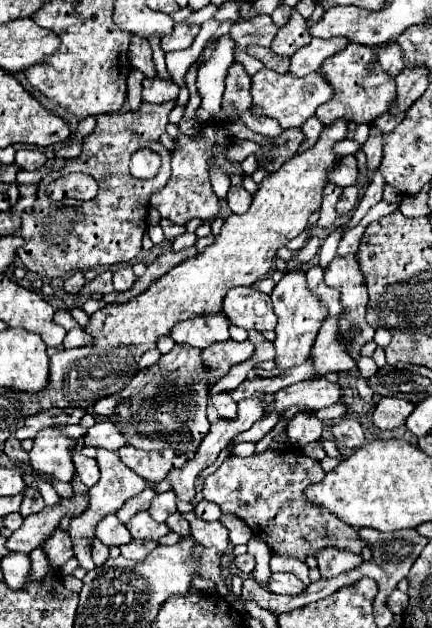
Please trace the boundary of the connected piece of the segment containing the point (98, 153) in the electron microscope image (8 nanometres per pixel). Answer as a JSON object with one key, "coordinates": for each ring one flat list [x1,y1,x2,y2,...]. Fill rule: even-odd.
{"coordinates":[[173,101,163,105,143,103,139,111,99,115,109,119,99,119,99,125,95,127,93,135,85,137,85,141,93,141,93,145,87,145,83,141,83,153,79,157,85,157,85,161,67,159,59,171,51,171,47,177,41,179,33,211,21,213,19,235,23,237,25,245,17,249,17,257,29,271,53,279,69,275,71,271,85,271,93,267,109,267,123,263,113,271,113,285,117,291,131,289,135,275,131,263,127,261,135,259,141,253,141,239,147,231,149,197,151,193,159,191,171,177,171,151,167,151,159,143,159,137,165,133,165,127,169,123,167,115,171,109],[143,147,155,149,163,161,159,173,147,181,135,179,129,173,129,157],[69,171,91,173,91,177,99,183,99,195,91,201,49,199,45,191,49,181,57,179,57,173]]}

